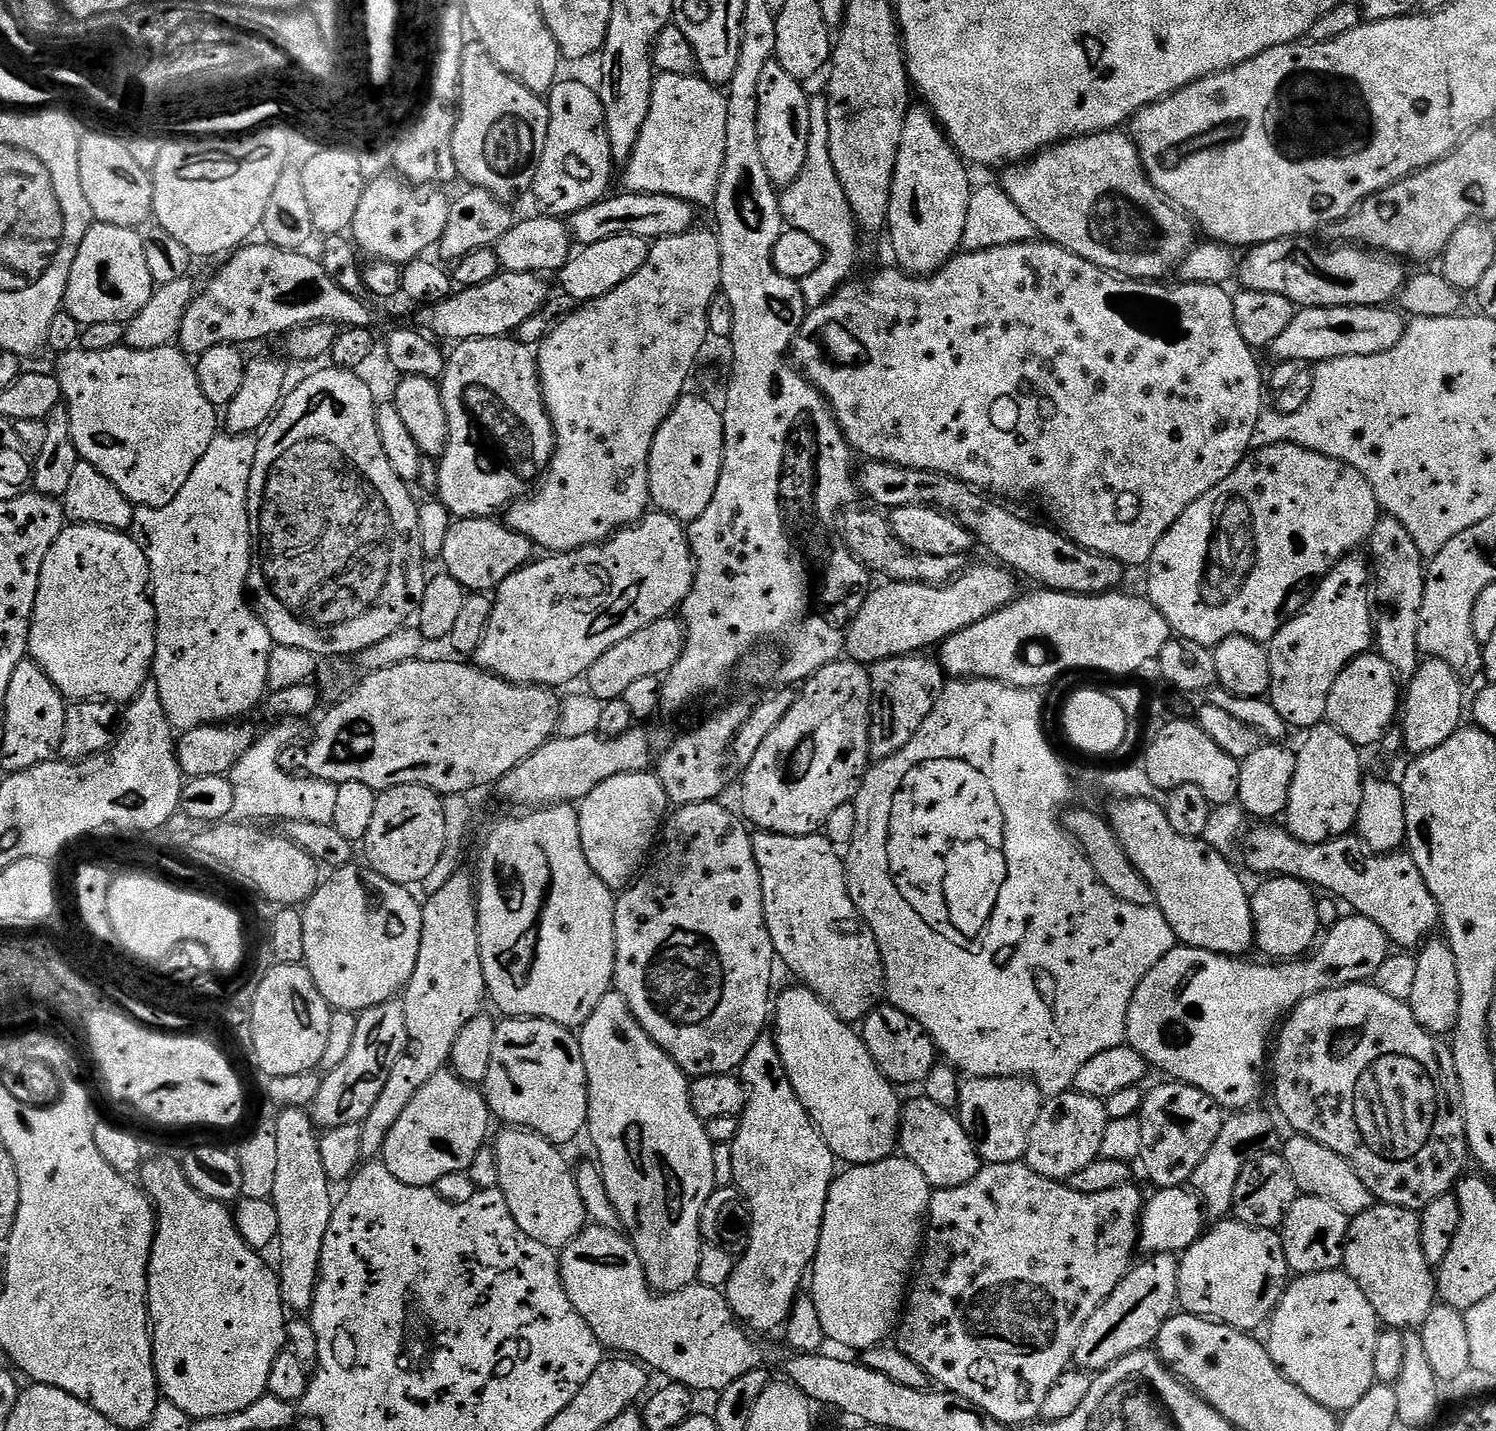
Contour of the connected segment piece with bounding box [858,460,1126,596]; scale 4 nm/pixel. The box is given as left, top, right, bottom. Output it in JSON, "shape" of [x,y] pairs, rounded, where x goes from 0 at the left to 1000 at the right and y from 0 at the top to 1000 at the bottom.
{"shape":[[[580,321],[576,326],[575,330],[574,327],[574,341],[574,343],[576,341],[586,352],[584,353],[588,356],[626,355],[637,363],[642,364],[642,367],[648,372],[650,378],[656,380],[659,385],[664,386],[666,389],[665,391],[670,396],[679,401],[682,400],[686,405],[691,405],[693,407],[691,409],[697,410],[704,414],[715,414],[720,416],[732,416],[749,410],[749,405],[753,400],[752,395],[748,394],[745,390],[737,388],[736,386],[729,386],[726,383],[723,383],[719,377],[715,377],[711,371],[705,368],[697,369],[695,366],[689,366],[689,364],[673,358],[668,352],[658,352],[657,348],[655,347],[657,346],[653,345],[648,339],[644,338],[636,333],[630,333],[629,330],[620,330],[600,324],[592,324],[590,321]]]}

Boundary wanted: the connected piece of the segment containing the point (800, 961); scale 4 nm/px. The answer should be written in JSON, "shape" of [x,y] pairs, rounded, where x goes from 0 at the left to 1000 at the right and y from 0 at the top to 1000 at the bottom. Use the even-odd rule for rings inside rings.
{"shape":[[[517,581],[502,582],[503,593],[509,616],[511,641],[521,673],[525,674],[537,690],[545,694],[565,714],[575,714],[592,698],[591,673],[587,658],[567,624],[566,604],[553,584],[520,584]]]}

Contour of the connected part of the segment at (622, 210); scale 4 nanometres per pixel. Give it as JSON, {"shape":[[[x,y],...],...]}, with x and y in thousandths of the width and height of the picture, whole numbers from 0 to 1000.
{"shape":[[[418,133],[416,136],[409,137],[407,140],[406,138],[402,138],[382,152],[382,167],[388,172],[402,169],[408,165],[428,165],[430,168],[438,169],[446,165],[456,164],[463,159],[464,145],[459,140],[434,134]]]}

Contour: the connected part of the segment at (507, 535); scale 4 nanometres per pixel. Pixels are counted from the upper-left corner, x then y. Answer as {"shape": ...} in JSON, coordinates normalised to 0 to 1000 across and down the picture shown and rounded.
{"shape":[[[307,362],[299,368],[295,392],[303,406],[316,415],[326,415],[357,389],[356,378],[332,362]]]}

